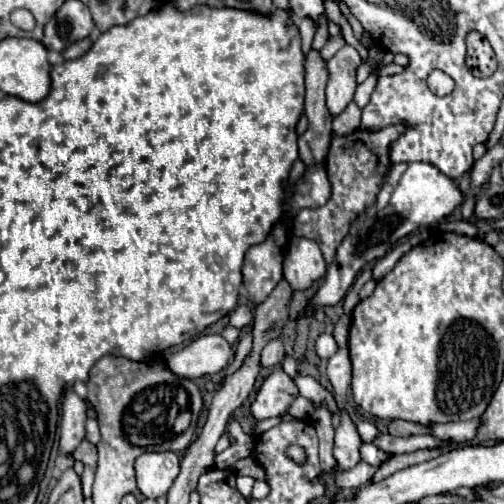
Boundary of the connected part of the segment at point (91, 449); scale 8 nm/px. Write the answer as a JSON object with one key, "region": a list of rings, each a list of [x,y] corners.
{"region":[[[84,440],[76,450],[74,450],[74,460],[80,460],[84,464],[84,474],[82,474],[82,490],[84,496],[92,494],[92,480],[96,472],[96,446]]]}

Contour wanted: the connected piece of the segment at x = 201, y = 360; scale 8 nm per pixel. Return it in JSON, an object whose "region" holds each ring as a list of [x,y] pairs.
{"region":[[[206,334],[198,336],[182,350],[170,354],[166,358],[166,364],[174,374],[196,380],[204,374],[220,372],[228,366],[232,356],[234,350],[230,348],[226,338],[222,338],[220,334]]]}

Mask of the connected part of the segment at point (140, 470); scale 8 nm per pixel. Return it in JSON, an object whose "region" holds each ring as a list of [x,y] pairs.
{"region":[[[146,452],[136,460],[138,490],[146,498],[166,496],[178,474],[180,458],[174,452]]]}

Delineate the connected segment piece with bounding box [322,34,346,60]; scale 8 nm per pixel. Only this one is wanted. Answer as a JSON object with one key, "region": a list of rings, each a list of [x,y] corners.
{"region":[[[338,34],[338,36],[332,36],[328,42],[326,42],[326,46],[322,48],[322,58],[324,60],[330,60],[342,46],[344,46],[346,42],[344,42],[344,38],[342,38],[342,34]]]}

